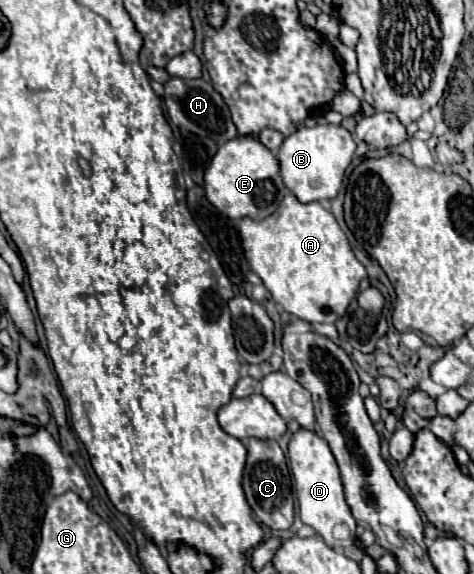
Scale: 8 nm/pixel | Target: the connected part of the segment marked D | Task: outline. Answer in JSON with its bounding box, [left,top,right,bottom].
[288,427,356,549]

